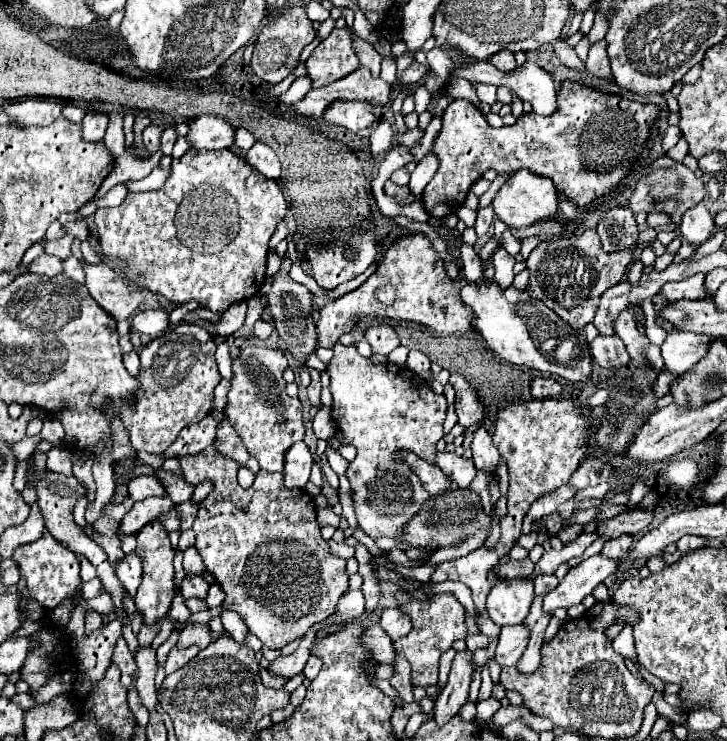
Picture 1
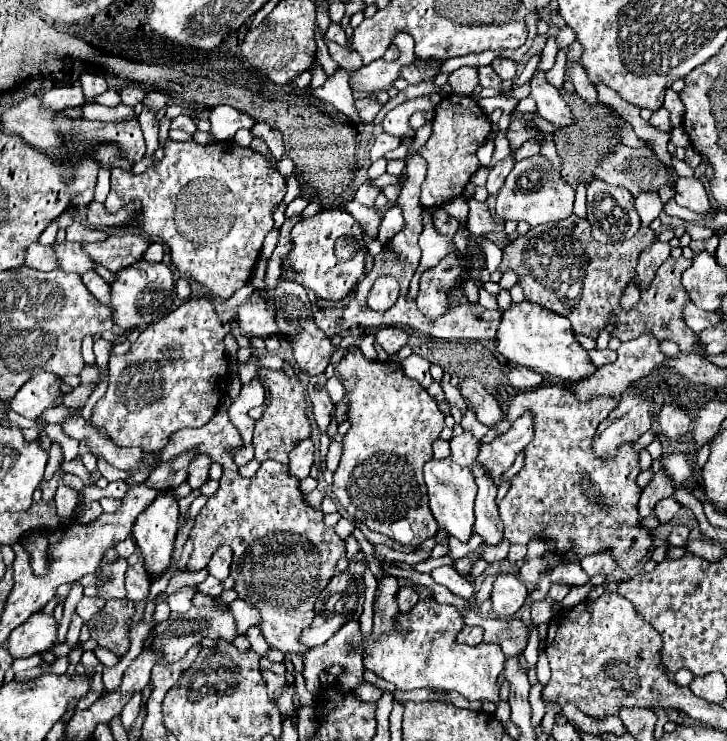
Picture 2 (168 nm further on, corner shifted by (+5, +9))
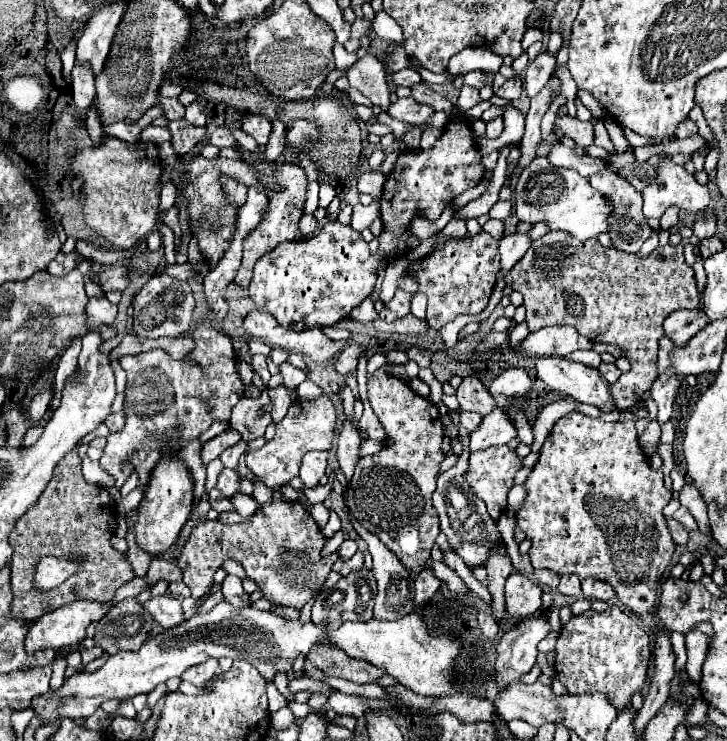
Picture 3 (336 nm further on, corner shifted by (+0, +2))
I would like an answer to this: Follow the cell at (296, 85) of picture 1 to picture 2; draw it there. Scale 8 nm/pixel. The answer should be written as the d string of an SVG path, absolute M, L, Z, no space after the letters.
M337 69L333 77L325 81L323 87L319 89L309 89L309 93L317 99L325 99L327 103L335 105L341 113L345 113L353 123L359 123L359 113L353 105L353 95L349 87L349 75L343 69Z

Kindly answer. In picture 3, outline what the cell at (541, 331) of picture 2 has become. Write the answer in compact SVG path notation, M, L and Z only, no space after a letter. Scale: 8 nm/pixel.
M536 356L534 368L536 378L558 392L564 392L564 396L574 396L578 402L586 404L596 404L602 412L614 408L610 384L596 368L564 360L562 356Z

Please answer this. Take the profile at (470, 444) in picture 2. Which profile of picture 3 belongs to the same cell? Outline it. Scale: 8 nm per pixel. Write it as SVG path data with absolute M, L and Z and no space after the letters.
M496 408L482 418L480 426L474 432L470 432L470 452L486 450L490 446L502 446L512 438L516 438L516 430L510 418L502 408Z

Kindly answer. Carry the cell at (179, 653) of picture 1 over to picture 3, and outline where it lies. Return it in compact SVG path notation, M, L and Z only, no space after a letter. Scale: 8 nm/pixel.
M210 658L202 664L196 664L192 668L188 668L184 674L182 674L182 680L184 682L192 682L196 686L202 686L206 684L208 680L212 680L216 674L220 674L220 666L218 666L218 660Z

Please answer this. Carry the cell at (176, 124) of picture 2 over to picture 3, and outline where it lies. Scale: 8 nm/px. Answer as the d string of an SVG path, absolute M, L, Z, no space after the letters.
M224 126L222 132L217 130L207 138L207 141L209 144L217 148L222 147L233 148L237 143L237 140L234 138L231 131Z

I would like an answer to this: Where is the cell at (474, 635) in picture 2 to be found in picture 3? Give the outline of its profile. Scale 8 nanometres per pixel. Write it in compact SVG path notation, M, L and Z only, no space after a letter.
M478 614L478 628L482 630L482 634L488 638L488 640L494 640L496 638L496 634L498 634L498 624L496 624L496 620L492 618L492 616L488 616L488 614Z

